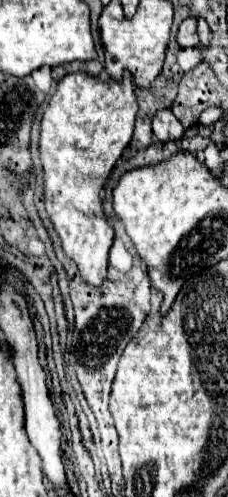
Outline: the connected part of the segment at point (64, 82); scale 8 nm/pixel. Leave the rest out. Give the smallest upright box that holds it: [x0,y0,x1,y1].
[40,72,138,286]

